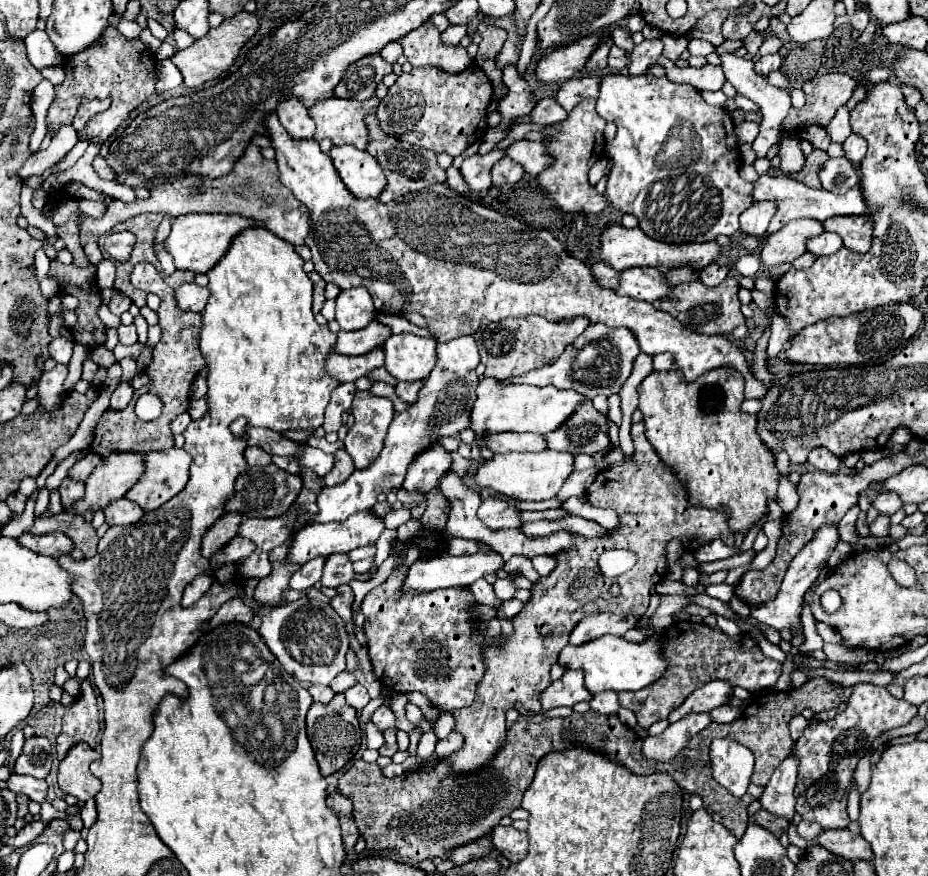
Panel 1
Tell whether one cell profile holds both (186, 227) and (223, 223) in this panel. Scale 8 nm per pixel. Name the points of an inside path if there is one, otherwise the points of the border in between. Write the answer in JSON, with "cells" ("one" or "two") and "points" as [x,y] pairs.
{"cells":"one","points":[[204,229]]}

